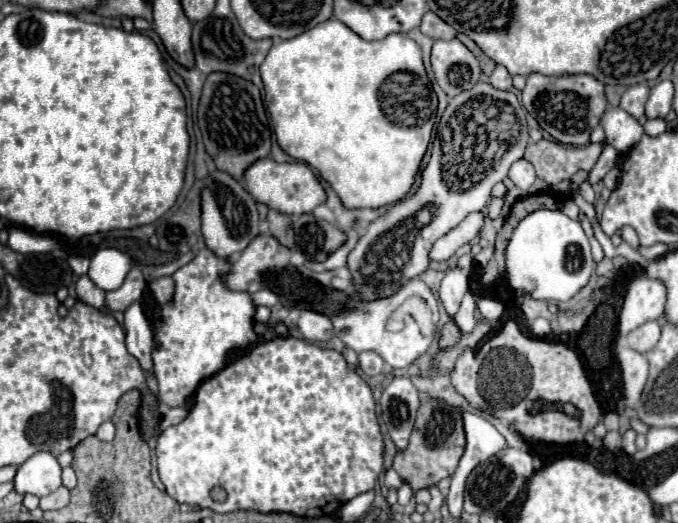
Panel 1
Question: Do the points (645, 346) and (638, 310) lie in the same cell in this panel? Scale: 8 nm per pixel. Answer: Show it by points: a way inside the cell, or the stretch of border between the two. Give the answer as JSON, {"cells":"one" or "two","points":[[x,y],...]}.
{"cells":"two","points":[[628,336],[628,333],[630,331],[633,331],[634,329],[636,329],[636,327],[639,327],[641,324],[646,323],[646,321],[660,321]]}

